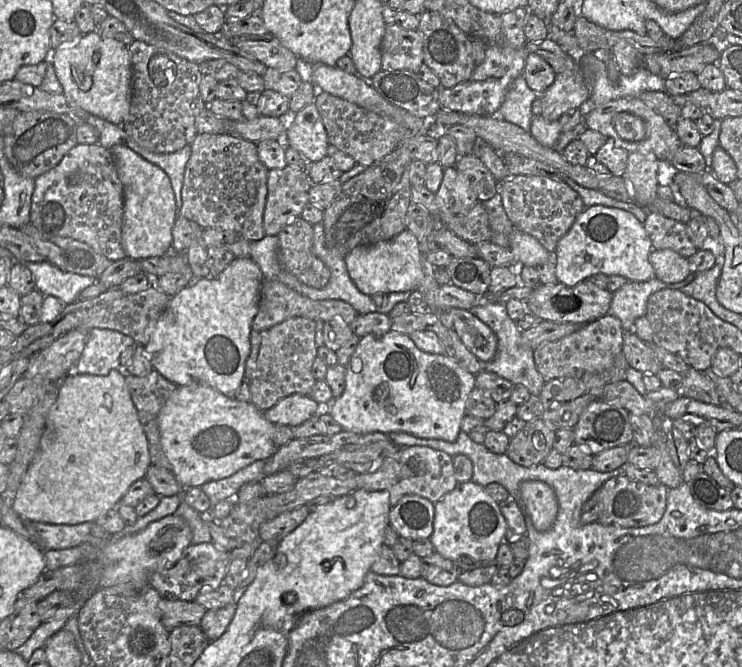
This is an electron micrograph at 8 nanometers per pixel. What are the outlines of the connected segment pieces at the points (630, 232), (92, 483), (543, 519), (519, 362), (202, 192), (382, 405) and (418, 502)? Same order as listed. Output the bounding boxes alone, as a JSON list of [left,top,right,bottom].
[[555,206,655,286],[13,368,151,525],[520,481,559,531],[469,298,546,396],[178,134,269,242],[331,330,476,440],[390,495,435,539]]

